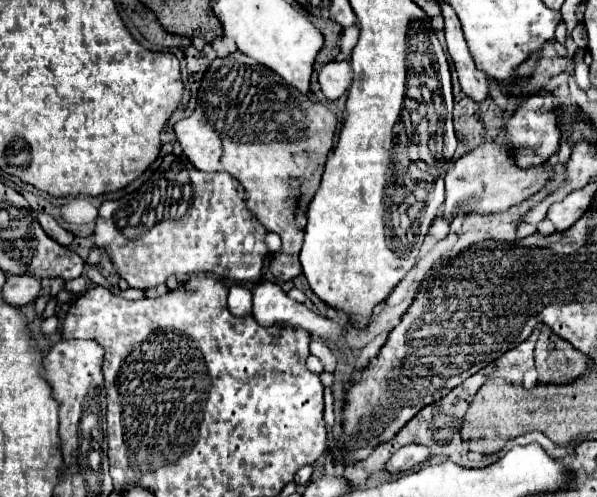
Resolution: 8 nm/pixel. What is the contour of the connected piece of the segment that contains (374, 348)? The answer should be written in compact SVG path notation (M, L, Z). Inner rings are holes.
M380 334L374 342L370 342L370 344L362 350L360 360L356 362L356 370L362 370L362 368L368 364L368 360L380 352L380 348L382 348L382 346L384 346L384 342L386 342L386 338L388 338L388 334Z

